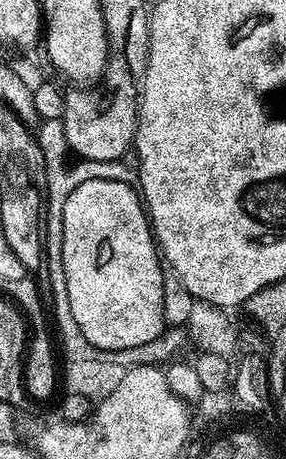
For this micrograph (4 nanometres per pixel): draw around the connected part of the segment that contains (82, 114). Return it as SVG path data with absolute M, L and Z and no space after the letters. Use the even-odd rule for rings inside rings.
M115 52L110 55L105 73L107 87L104 90L97 90L99 88L71 88L71 91L66 91L62 116L63 135L72 155L89 160L101 160L102 162L118 162L124 157L123 153L126 150L132 149L135 141L135 129L139 123L139 96L141 93L141 86L136 78L136 71L135 74L131 71L126 56Z

